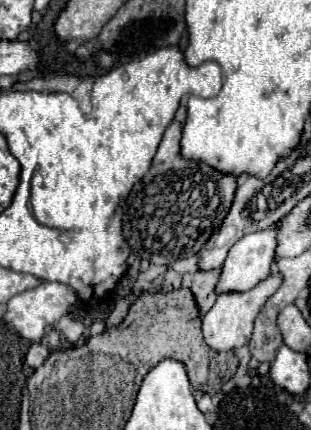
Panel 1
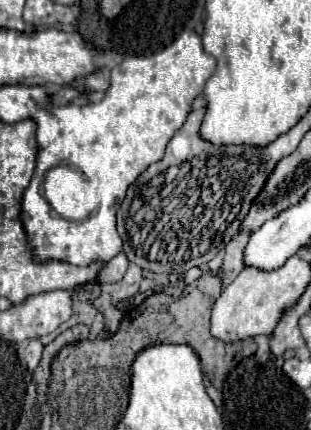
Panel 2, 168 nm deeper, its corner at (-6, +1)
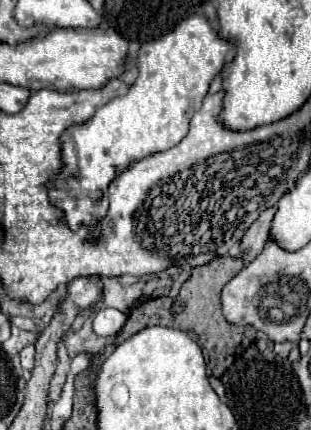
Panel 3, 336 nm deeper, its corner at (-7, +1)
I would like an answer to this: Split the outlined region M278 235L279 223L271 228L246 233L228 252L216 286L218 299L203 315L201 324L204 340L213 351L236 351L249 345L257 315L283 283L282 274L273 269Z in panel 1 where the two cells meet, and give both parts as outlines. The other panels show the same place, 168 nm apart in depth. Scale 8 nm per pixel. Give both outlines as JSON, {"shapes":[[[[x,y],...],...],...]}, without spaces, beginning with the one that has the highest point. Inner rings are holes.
{"shapes":[[[[276,223],[271,228],[246,233],[243,238],[240,238],[228,252],[224,265],[221,267],[221,275],[216,286],[217,295],[226,292],[246,292],[249,288],[254,288],[261,280],[266,279],[274,270],[278,235],[279,223]]],[[[273,270],[266,279],[261,280],[254,288],[249,288],[246,292],[226,292],[218,295],[212,308],[209,308],[208,312],[203,315],[201,324],[203,337],[209,348],[221,352],[236,351],[237,348],[248,346],[257,315],[268,298],[276,293],[282,283],[282,274]]]]}

